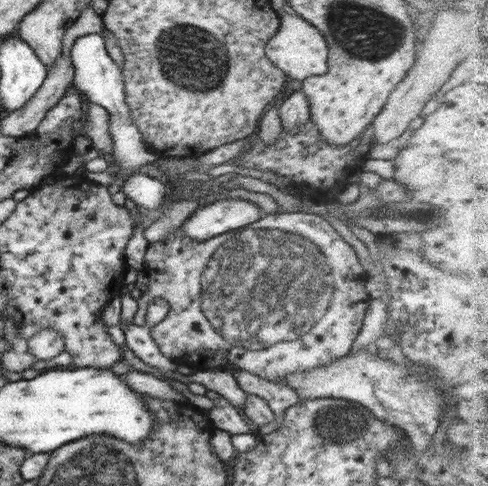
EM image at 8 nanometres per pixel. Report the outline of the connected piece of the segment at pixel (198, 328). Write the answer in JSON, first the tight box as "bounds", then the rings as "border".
{"bounds":[134,212,371,383],"border":[[[275,212],[274,214],[261,216],[255,224],[245,225],[239,231],[222,234],[209,240],[193,240],[183,234],[181,227],[172,231],[156,243],[150,243],[145,255],[145,272],[149,280],[148,289],[138,299],[137,311],[134,315],[135,325],[145,325],[145,315],[147,315],[147,303],[153,299],[161,297],[169,303],[169,313],[167,317],[150,327],[150,334],[158,345],[160,352],[168,358],[179,359],[183,357],[183,363],[189,365],[192,372],[229,369],[247,370],[251,374],[256,374],[260,378],[268,379],[273,383],[280,383],[281,378],[291,376],[297,372],[309,372],[321,365],[333,362],[334,358],[345,357],[352,351],[352,343],[356,340],[357,334],[363,325],[366,310],[371,305],[371,296],[367,294],[364,283],[366,274],[354,251],[354,248],[343,240],[332,225],[322,216],[308,214],[307,212]]]}

